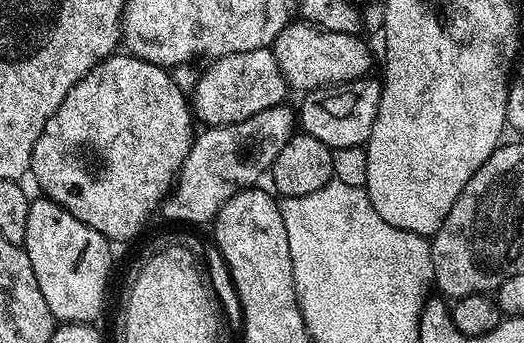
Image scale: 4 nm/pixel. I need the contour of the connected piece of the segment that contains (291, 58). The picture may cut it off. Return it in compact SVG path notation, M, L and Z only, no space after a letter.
M294 20L279 32L273 41L272 52L286 83L300 92L318 90L321 86L338 86L340 82L353 82L364 78L373 66L369 46L356 34L321 30L302 20Z

